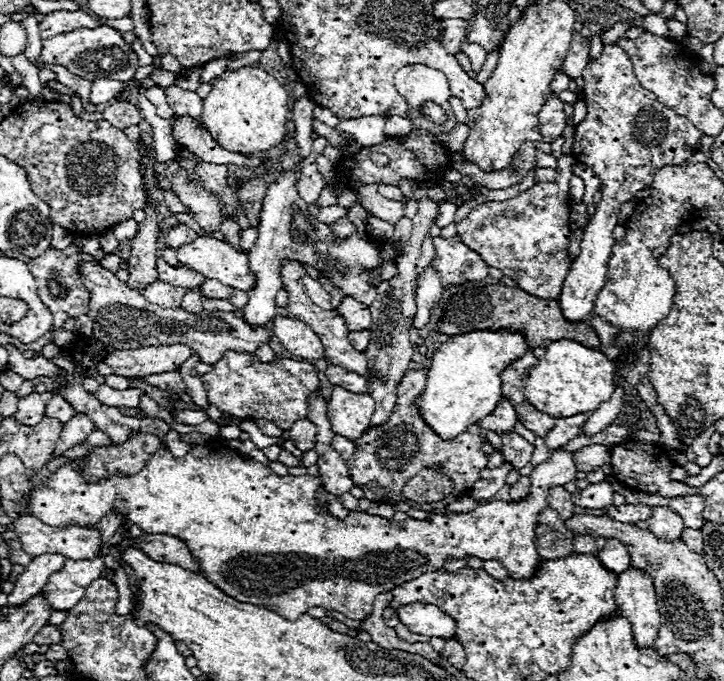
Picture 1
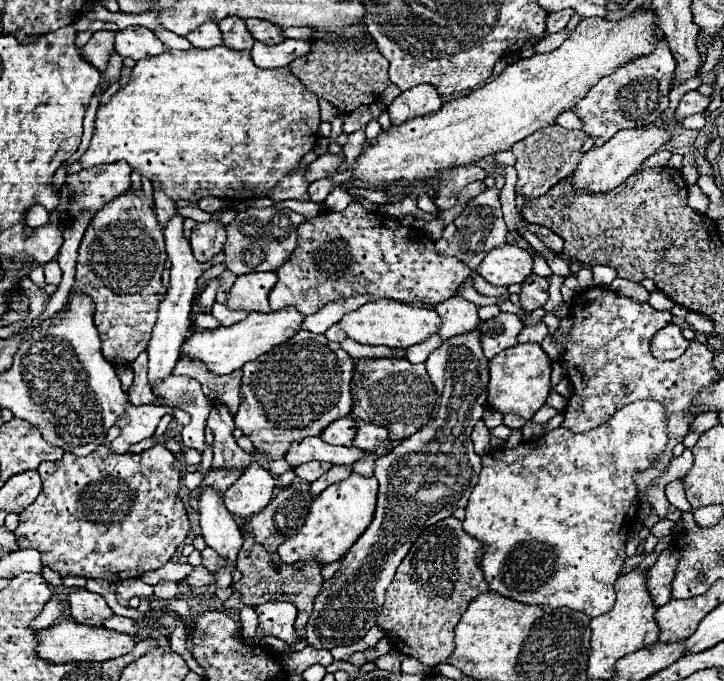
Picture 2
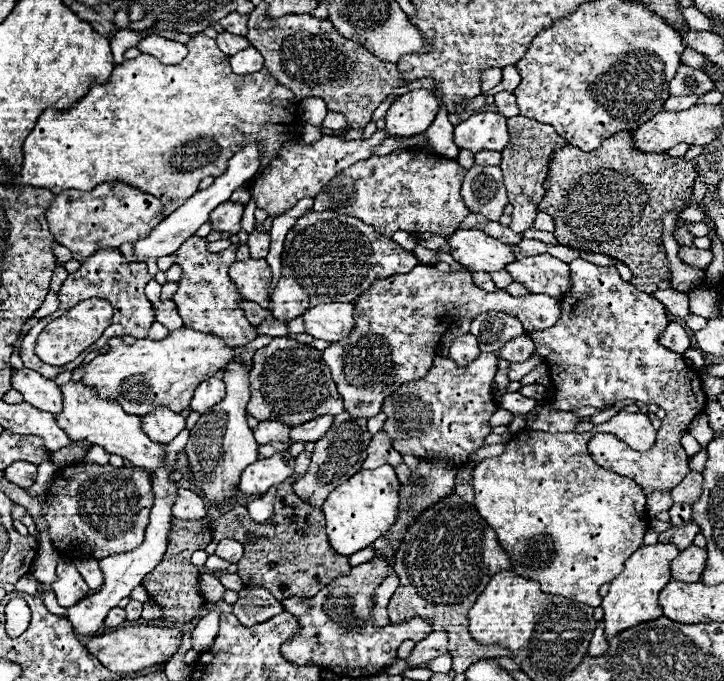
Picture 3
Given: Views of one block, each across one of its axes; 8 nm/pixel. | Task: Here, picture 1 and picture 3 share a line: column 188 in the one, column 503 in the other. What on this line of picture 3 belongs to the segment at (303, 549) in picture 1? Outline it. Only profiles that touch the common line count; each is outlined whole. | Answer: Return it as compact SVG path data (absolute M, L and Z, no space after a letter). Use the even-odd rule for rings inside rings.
M620 412L612 416L604 424L596 424L590 432L534 432L524 430L514 436L504 454L496 458L486 458L472 470L472 486L474 486L474 508L484 518L484 522L496 532L496 538L504 550L508 550L512 572L522 578L532 578L540 584L540 590L546 594L556 594L564 598L572 598L576 602L584 602L592 608L600 606L598 588L604 582L612 582L624 562L642 546L642 536L650 528L646 518L646 496L642 488L626 476L614 474L610 470L600 468L588 452L588 442L596 432L612 434L612 426L616 432L624 436L616 436L626 442L630 448L648 452L656 444L656 430L650 420L642 412Z

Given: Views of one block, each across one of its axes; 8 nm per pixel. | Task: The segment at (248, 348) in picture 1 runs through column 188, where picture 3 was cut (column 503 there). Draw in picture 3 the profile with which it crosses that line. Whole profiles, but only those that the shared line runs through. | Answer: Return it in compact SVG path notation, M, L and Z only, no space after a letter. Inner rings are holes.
M488 312L476 316L470 324L470 332L478 338L482 352L496 352L500 346L504 346L504 342L524 334L520 320L504 312Z

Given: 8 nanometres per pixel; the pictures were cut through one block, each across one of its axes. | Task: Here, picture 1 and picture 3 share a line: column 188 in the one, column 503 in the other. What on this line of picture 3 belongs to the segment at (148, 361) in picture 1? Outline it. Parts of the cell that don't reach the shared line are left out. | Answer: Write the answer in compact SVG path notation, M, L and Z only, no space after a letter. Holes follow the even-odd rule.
M518 336L512 342L508 342L502 350L498 350L498 356L508 362L526 362L534 354L534 342L528 336Z

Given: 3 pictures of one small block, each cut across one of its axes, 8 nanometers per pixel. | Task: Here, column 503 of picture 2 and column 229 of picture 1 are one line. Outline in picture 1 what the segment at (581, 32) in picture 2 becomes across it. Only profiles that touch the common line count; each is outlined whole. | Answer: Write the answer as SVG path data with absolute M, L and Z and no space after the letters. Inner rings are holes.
M244 66L234 72L226 70L220 76L212 92L204 98L200 122L222 148L240 154L256 154L284 142L288 114L288 92L280 86L280 82L260 68Z

